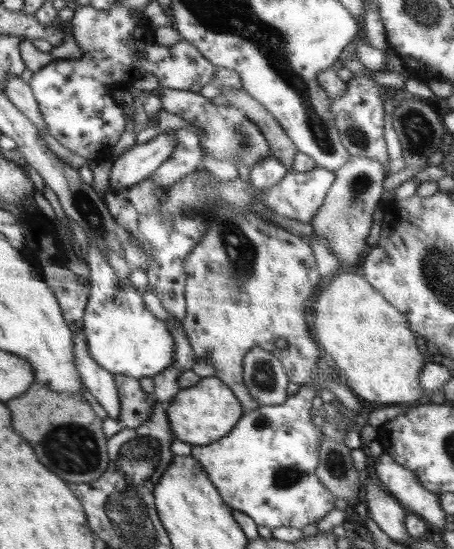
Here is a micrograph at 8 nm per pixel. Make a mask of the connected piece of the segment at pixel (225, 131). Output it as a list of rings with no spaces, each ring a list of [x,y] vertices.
[[[159,86],[151,93],[160,98],[164,110],[174,113],[174,115],[182,117],[184,121],[202,129],[204,134],[199,135],[199,142],[203,147],[204,157],[202,157],[200,166],[203,166],[205,159],[210,156],[218,161],[228,161],[233,165],[240,164],[249,169],[254,169],[256,165],[262,163],[262,159],[270,156],[271,151],[265,135],[262,135],[259,127],[253,121],[250,121],[250,118],[246,117],[241,109],[233,105],[215,105],[211,99],[191,91]]]

